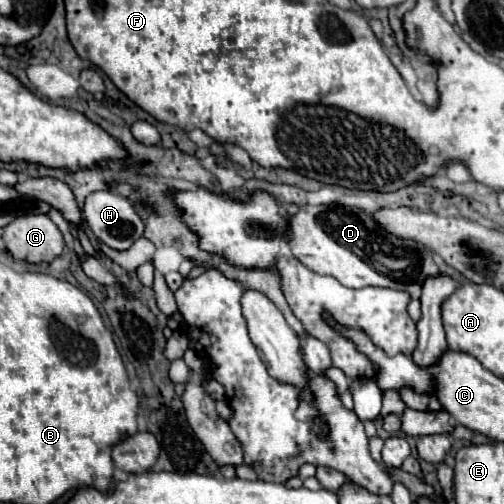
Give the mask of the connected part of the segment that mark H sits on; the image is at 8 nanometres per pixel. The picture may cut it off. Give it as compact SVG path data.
M99 190L85 200L85 220L91 232L115 250L127 250L139 236L143 236L143 220L133 202L121 194Z

